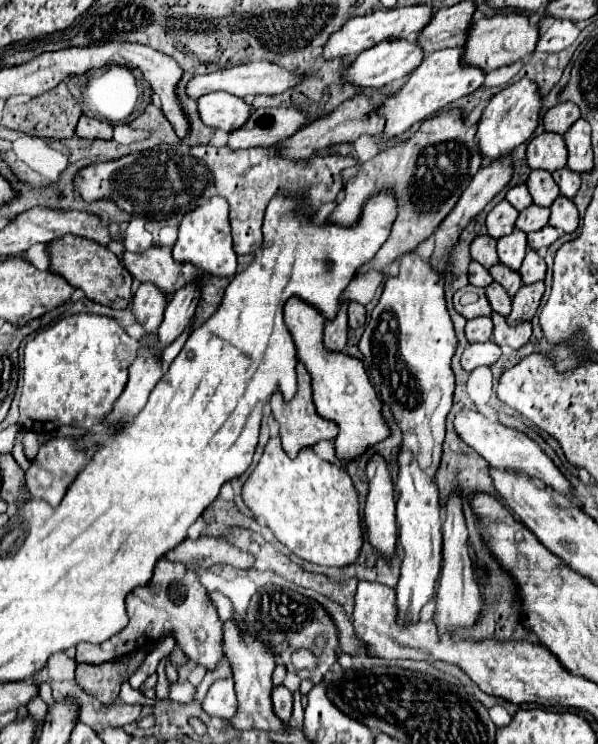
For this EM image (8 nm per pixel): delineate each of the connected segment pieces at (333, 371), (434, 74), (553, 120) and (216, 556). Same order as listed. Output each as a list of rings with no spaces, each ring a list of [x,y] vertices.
[[[292,297],[288,299],[284,307],[284,319],[286,325],[294,337],[298,357],[304,361],[310,377],[312,377],[312,389],[314,389],[314,405],[320,417],[326,417],[338,425],[338,437],[334,441],[336,455],[340,463],[350,463],[352,459],[358,459],[368,449],[378,445],[380,441],[390,437],[390,427],[386,419],[382,417],[382,401],[378,399],[368,373],[364,369],[364,363],[360,359],[354,359],[344,353],[330,353],[322,345],[324,335],[324,317],[318,313],[312,305],[306,305],[304,301]]]
[[[448,47],[436,53],[430,53],[424,57],[422,65],[410,73],[408,83],[390,99],[382,103],[378,109],[380,115],[386,117],[386,135],[400,135],[406,129],[410,129],[414,123],[424,121],[426,117],[442,111],[456,99],[474,93],[478,87],[482,87],[486,73],[480,67],[464,65],[462,63],[462,47]]]
[[[560,103],[546,111],[544,115],[544,129],[550,133],[564,135],[570,125],[574,125],[580,119],[580,109],[574,103]]]
[[[200,537],[196,541],[186,539],[176,549],[168,551],[166,559],[188,563],[188,565],[200,565],[200,567],[212,567],[216,563],[226,563],[238,569],[252,569],[256,561],[252,553],[230,545],[222,537]]]

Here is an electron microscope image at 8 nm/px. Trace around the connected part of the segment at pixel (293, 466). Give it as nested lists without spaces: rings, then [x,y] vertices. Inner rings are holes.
[[[272,437],[264,449],[260,463],[254,467],[252,475],[242,487],[242,499],[256,517],[264,517],[268,521],[268,527],[276,539],[304,561],[324,567],[346,567],[360,555],[364,543],[364,527],[360,519],[358,491],[348,473],[340,469],[340,465],[332,465],[316,457],[312,449],[302,449],[296,459],[290,459],[282,449],[280,437]]]

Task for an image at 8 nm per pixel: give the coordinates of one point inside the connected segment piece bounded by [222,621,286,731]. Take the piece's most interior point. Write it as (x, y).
(253, 662)

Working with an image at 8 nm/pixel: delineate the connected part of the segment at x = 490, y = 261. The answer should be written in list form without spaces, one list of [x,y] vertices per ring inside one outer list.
[[[480,235],[472,241],[470,247],[470,255],[474,261],[478,261],[480,265],[484,265],[486,269],[490,269],[492,265],[498,265],[498,255],[496,255],[496,241],[488,235]]]

